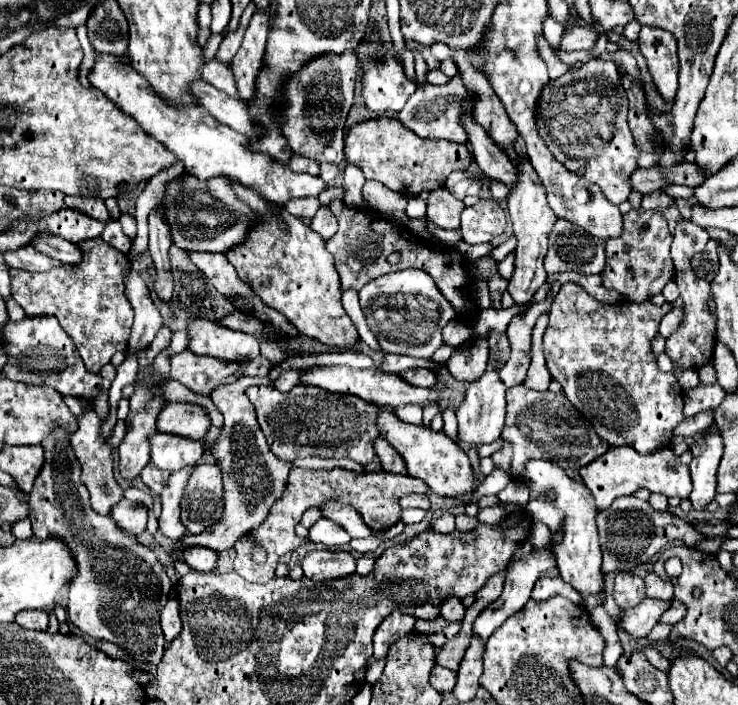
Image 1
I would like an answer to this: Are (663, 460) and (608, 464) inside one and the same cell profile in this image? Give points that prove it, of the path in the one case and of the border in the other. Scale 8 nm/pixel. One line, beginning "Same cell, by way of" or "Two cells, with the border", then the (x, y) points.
Same cell, by way of (635, 470)

